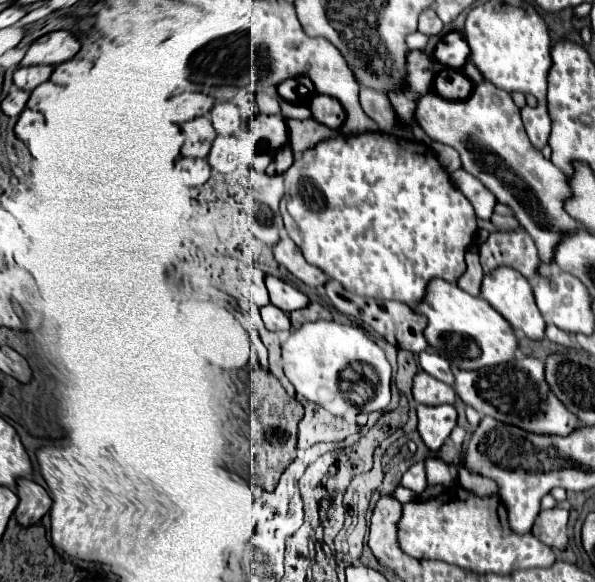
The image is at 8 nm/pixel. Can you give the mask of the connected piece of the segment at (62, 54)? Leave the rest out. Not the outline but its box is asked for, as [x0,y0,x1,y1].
[20,32,80,66]

